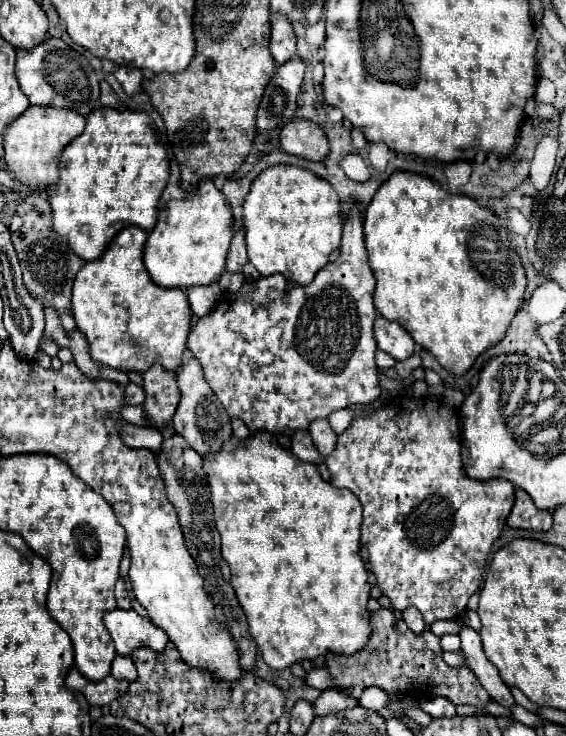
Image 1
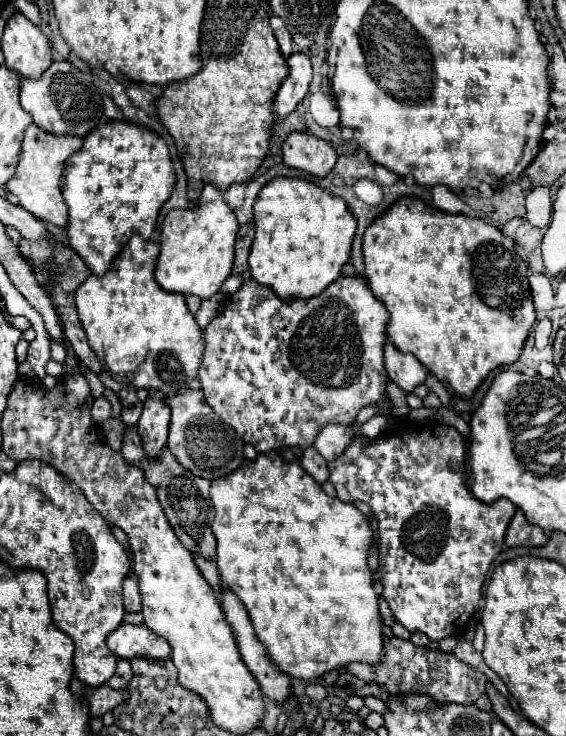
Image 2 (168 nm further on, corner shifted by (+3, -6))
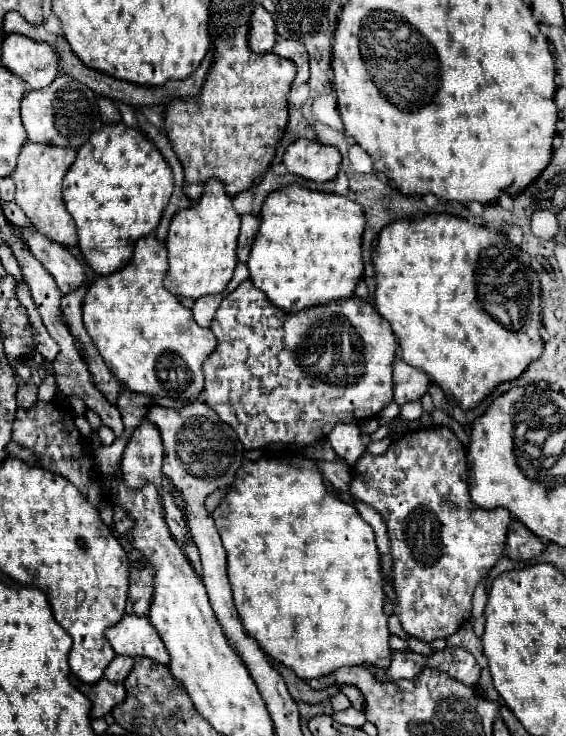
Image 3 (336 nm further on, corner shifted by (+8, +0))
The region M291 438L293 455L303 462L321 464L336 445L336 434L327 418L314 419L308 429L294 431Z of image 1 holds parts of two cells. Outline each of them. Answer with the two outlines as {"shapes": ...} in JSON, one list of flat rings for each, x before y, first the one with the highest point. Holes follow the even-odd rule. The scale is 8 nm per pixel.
{"shapes":[[[327,418,314,419,310,423,308,431,319,455,323,458,330,455,336,445,336,434,331,429]],[[308,429,294,431,290,438,290,451,292,451,296,458,301,459,303,462,314,463,316,465,324,462,324,458,319,455,317,449,315,449,311,434,309,434]]]}

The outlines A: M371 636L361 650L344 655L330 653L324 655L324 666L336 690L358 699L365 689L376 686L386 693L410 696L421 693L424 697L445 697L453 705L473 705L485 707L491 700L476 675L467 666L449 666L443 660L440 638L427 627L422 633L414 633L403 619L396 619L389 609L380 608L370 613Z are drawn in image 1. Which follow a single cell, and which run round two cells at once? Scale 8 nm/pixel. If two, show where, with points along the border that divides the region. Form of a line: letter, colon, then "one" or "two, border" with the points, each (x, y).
A: one

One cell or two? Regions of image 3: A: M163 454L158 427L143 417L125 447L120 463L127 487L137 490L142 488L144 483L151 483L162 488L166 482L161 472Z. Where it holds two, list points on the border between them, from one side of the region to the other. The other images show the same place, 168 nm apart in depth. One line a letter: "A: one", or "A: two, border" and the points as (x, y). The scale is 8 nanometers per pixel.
A: one

